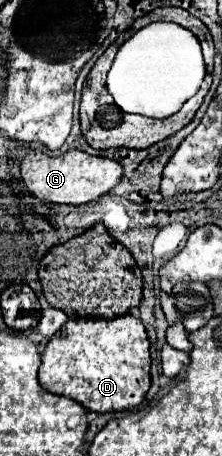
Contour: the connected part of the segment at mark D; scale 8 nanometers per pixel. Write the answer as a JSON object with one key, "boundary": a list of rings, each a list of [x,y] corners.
{"boundary":[[[130,313],[114,319],[72,319],[62,331],[54,333],[42,353],[42,365],[38,371],[40,385],[54,395],[70,397],[84,405],[92,413],[134,409],[142,403],[150,387],[150,341],[140,319]]]}

